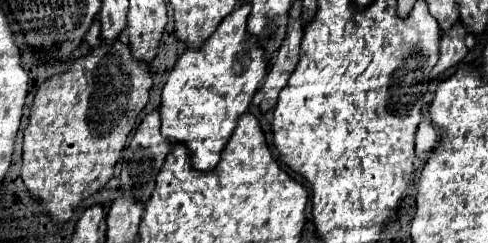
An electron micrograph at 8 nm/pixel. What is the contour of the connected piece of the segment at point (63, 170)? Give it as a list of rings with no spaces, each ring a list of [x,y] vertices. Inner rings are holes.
[[[120,37],[114,39],[112,45],[100,41],[100,45],[88,55],[74,59],[70,69],[46,79],[40,85],[30,107],[30,123],[24,129],[22,181],[32,197],[46,203],[46,213],[50,213],[58,223],[68,221],[82,199],[90,197],[108,183],[120,153],[126,147],[126,139],[136,125],[136,117],[148,103],[150,87],[152,77],[148,63],[134,59],[130,43],[124,43]]]

